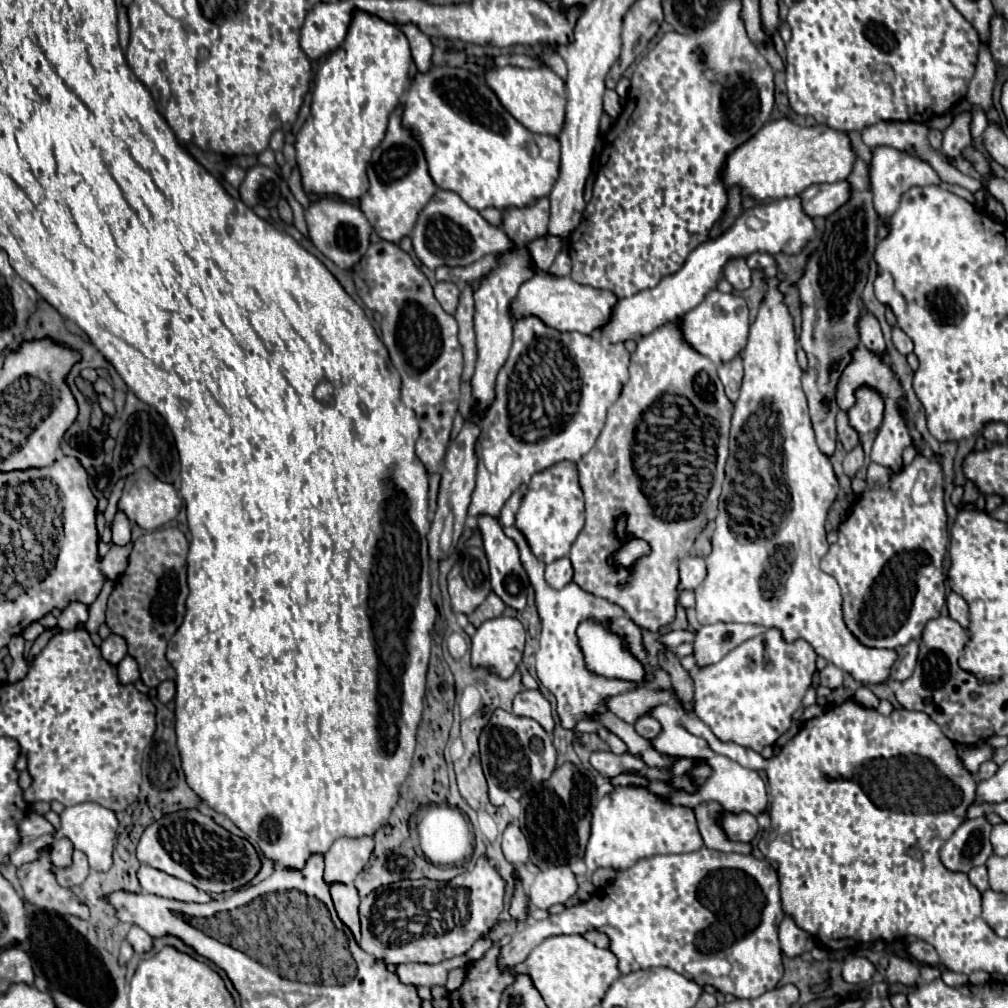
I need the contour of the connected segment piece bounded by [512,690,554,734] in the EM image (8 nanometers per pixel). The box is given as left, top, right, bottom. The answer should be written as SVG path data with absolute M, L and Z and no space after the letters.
M522 690L522 692L518 692L516 698L514 698L512 712L514 712L516 716L534 718L548 734L550 734L552 728L554 728L550 702L540 694L540 690Z

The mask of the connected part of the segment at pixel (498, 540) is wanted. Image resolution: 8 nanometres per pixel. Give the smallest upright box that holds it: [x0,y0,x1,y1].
[476,514,528,610]

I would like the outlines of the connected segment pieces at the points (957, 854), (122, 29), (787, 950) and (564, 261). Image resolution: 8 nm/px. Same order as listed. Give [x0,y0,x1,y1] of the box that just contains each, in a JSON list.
[[940,816,992,872],[118,8,128,50],[778,916,814,958],[550,252,572,276]]

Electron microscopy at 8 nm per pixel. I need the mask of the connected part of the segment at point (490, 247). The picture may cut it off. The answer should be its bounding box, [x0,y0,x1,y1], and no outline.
[410,190,512,270]

